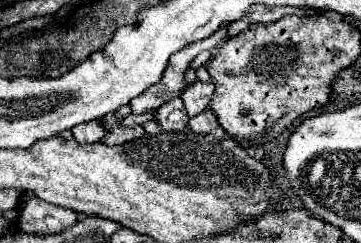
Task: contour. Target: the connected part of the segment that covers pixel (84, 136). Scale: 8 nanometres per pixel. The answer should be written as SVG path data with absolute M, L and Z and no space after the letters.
M93 120L87 124L79 124L73 128L73 136L79 144L93 144L101 142L105 136L105 126L103 120Z

